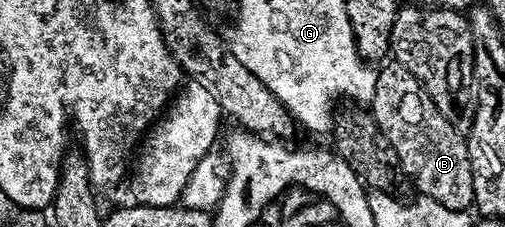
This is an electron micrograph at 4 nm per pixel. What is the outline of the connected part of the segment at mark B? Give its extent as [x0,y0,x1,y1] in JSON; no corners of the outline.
[371,63,473,210]

